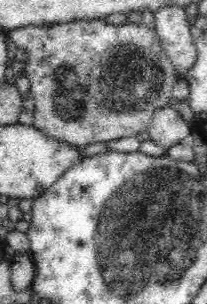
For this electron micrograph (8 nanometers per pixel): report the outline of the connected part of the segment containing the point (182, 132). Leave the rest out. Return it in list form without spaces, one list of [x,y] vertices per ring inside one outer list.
[[[170,104],[155,109],[155,113],[148,126],[149,139],[166,152],[172,145],[177,145],[182,139],[185,139],[191,132],[182,116],[175,111]]]

